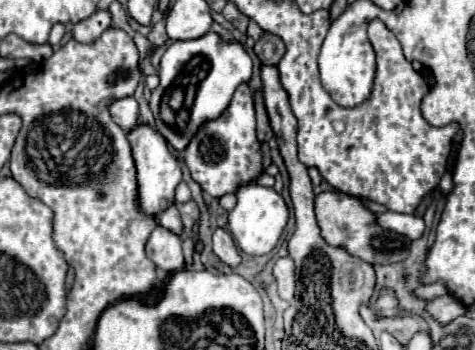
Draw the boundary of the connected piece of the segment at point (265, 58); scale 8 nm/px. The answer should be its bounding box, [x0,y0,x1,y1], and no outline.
[254,31,286,65]

